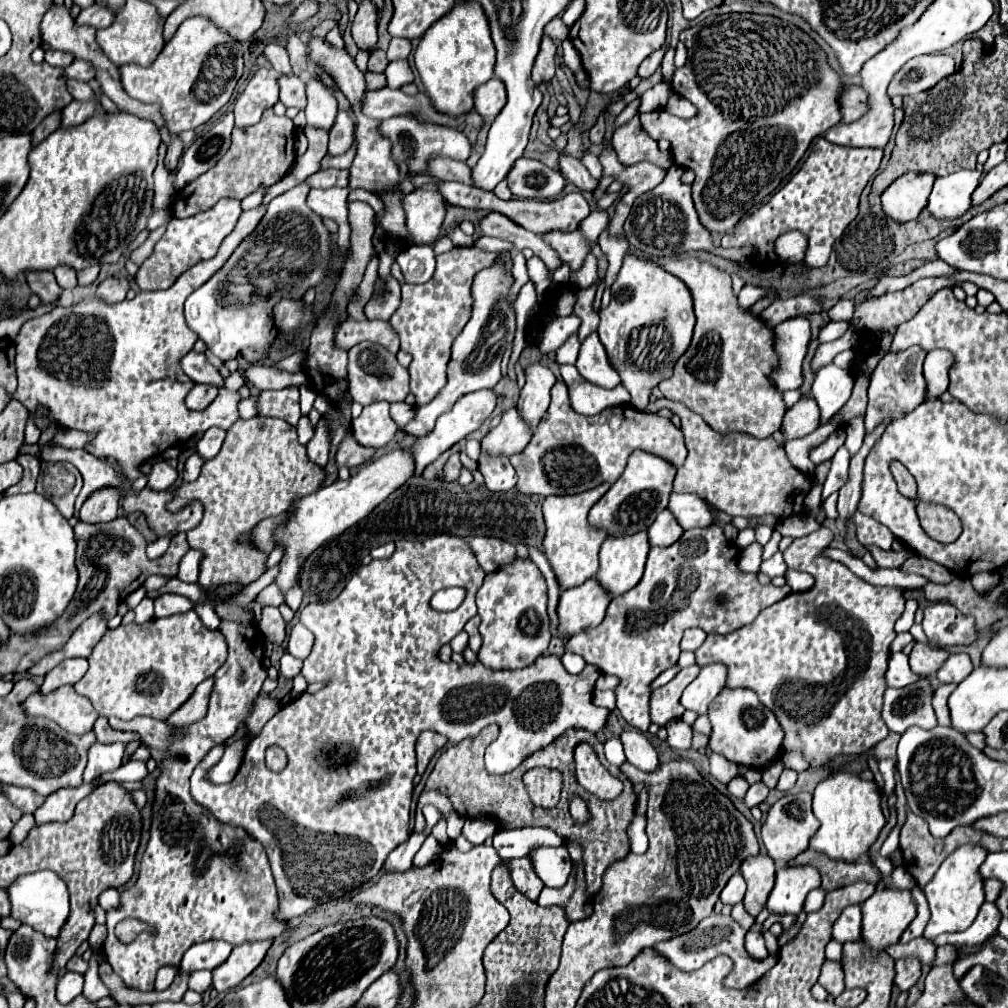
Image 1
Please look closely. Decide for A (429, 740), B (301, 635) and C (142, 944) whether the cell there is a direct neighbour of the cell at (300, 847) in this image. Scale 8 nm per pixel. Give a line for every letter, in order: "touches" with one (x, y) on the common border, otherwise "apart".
A: touches (416, 740)
B: touches (313, 637)
C: touches (237, 827)

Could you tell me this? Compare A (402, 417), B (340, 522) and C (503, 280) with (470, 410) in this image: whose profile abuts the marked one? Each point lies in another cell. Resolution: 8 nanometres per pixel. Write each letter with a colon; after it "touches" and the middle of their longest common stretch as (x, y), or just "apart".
A: apart
B: touches (413, 461)
C: touches (451, 407)

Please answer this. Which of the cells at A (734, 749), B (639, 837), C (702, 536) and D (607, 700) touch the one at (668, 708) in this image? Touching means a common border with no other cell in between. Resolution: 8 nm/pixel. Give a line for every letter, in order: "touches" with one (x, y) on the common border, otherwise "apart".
A: apart
B: apart
C: touches (651, 706)
D: apart

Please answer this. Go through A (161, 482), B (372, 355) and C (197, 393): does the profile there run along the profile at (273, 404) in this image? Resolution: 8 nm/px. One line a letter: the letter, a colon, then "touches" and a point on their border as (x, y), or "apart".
A: apart
B: apart
C: apart

